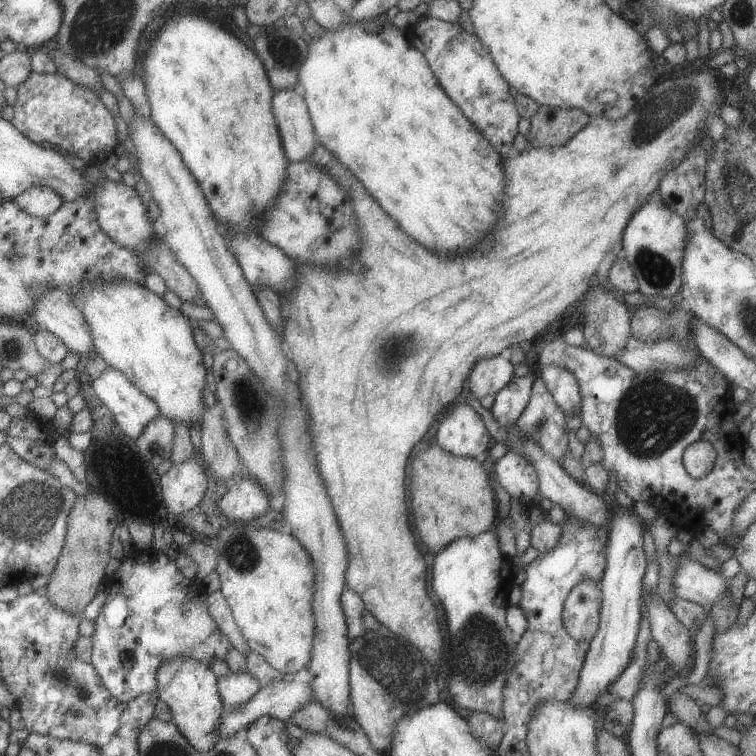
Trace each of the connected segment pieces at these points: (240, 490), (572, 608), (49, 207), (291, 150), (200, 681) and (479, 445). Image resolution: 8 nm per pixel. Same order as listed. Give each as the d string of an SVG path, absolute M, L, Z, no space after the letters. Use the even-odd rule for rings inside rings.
M247 475L229 485L218 509L219 514L231 522L251 524L269 507L272 506L263 488Z
M581 580L565 597L562 623L573 640L589 642L597 634L601 597L600 580Z
M31 186L18 194L13 200L19 210L36 217L46 217L53 214L63 200L51 188Z
M274 90L271 110L277 124L281 146L288 161L311 158L318 140L313 132L304 97L291 90Z
M171 658L165 660L156 674L156 694L158 700L167 704L172 714L172 723L179 729L185 740L199 752L206 753L213 748L219 736L215 732L217 722L223 714L224 706L217 692L217 680L211 672L210 665L195 662L191 658Z
M458 401L438 418L435 444L461 458L474 458L488 451L491 438L477 412L466 401Z

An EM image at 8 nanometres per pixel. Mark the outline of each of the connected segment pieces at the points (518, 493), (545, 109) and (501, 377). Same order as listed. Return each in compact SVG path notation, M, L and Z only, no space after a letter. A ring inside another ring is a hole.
M507 450L495 461L493 466L497 484L509 494L510 497L519 498L519 501L530 501L539 487L535 469L526 458Z
M540 105L530 118L528 145L535 148L564 145L590 121L591 117L579 109Z
M501 356L492 357L476 362L465 382L467 394L473 394L477 400L487 395L495 396L514 377L511 362Z

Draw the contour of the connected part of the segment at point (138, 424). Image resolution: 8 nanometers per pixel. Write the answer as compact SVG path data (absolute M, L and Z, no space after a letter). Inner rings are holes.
M107 367L90 385L95 396L110 410L117 426L133 440L139 438L145 424L159 415L153 400L114 368Z

